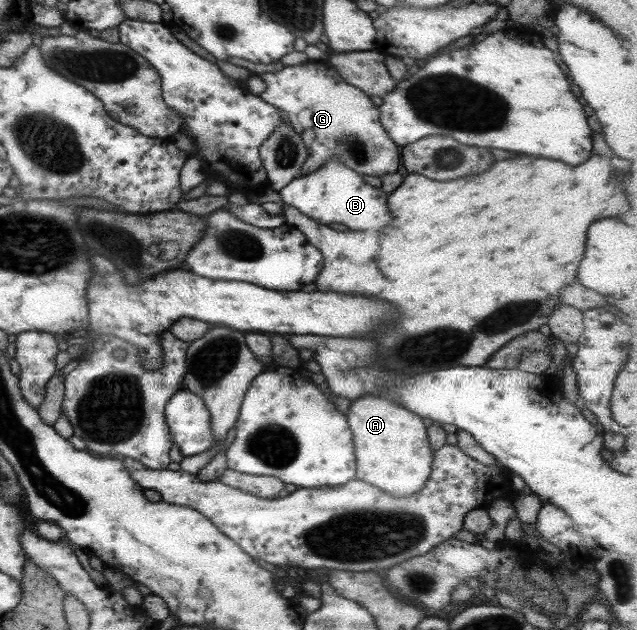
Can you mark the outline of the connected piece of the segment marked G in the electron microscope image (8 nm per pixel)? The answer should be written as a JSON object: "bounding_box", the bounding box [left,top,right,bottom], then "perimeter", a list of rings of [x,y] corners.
{"bounding_box":[257,60,401,177],"perimeter":[[[308,60],[299,65],[286,65],[282,70],[258,73],[257,75],[266,83],[266,88],[257,95],[264,102],[272,104],[273,107],[284,112],[288,124],[295,128],[306,145],[308,158],[301,168],[304,175],[316,172],[333,158],[337,158],[340,164],[345,164],[363,176],[381,177],[395,173],[400,168],[401,149],[384,130],[380,122],[381,110],[379,107],[372,103],[365,92],[348,84],[327,61]]]}

